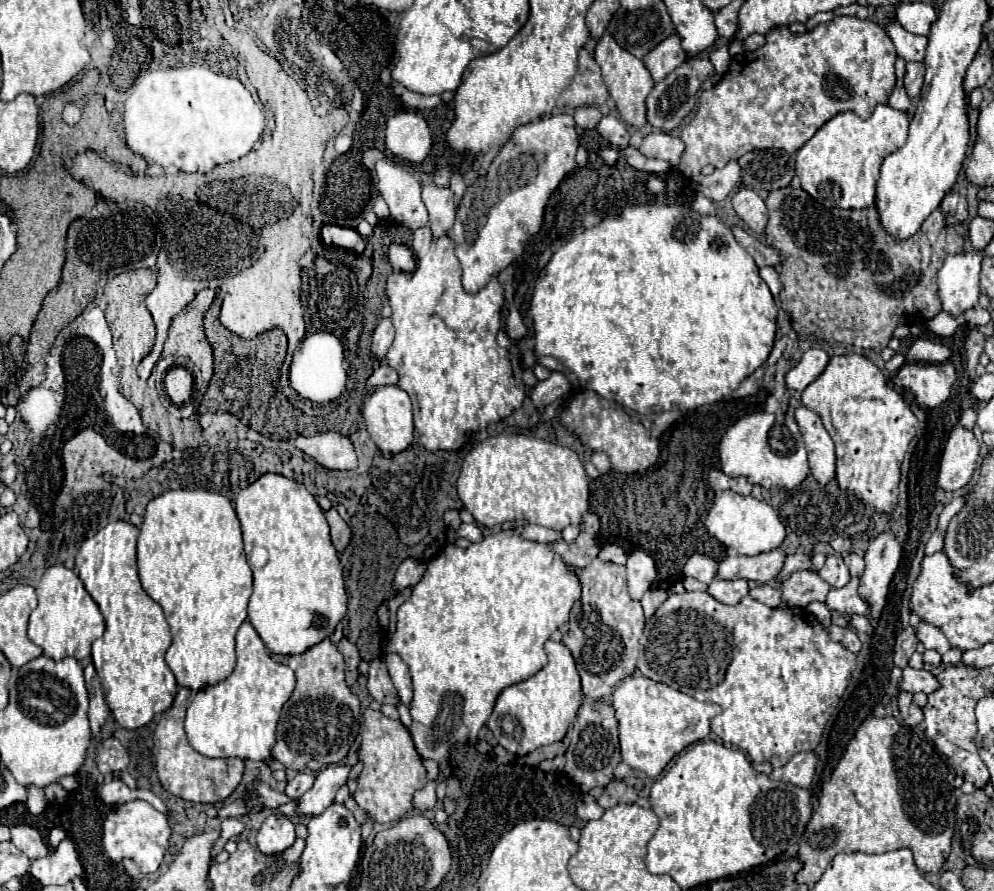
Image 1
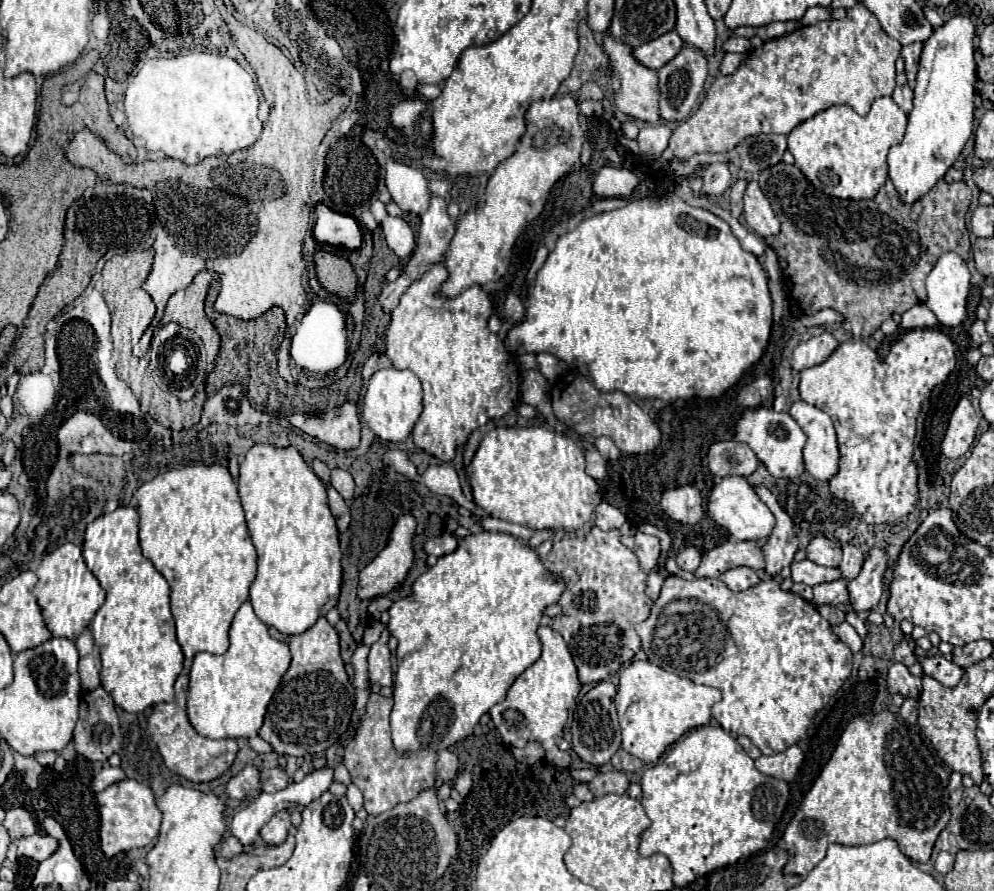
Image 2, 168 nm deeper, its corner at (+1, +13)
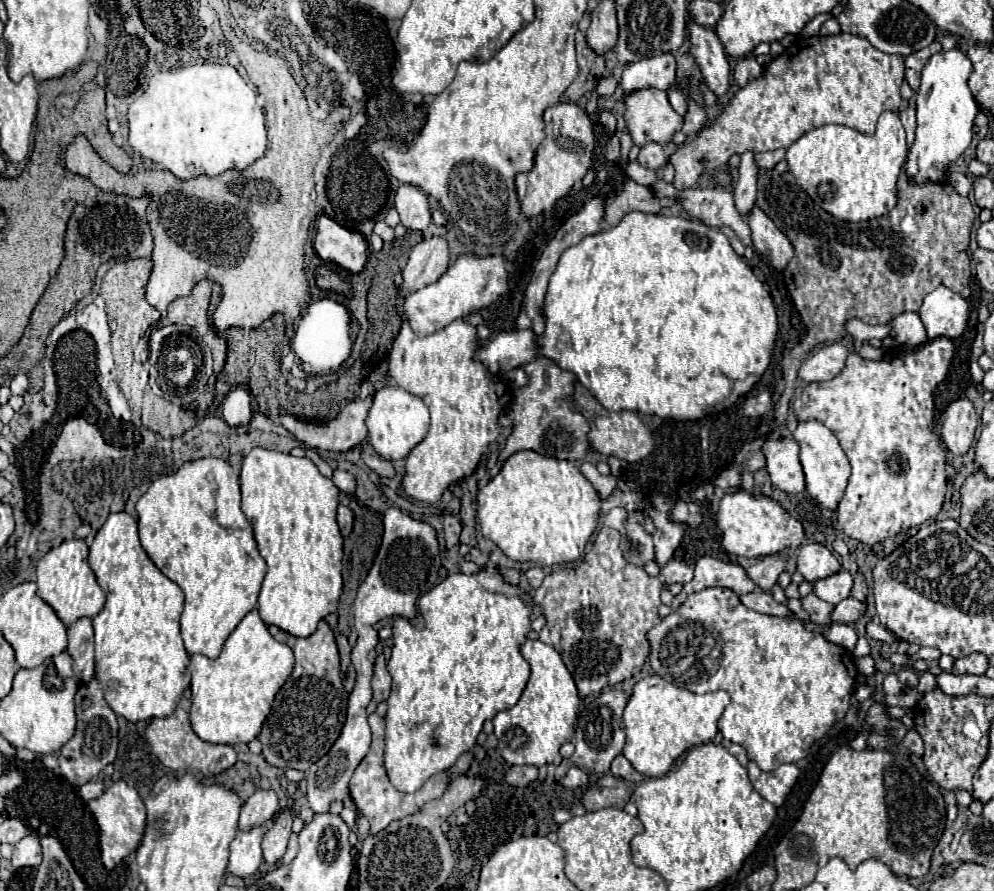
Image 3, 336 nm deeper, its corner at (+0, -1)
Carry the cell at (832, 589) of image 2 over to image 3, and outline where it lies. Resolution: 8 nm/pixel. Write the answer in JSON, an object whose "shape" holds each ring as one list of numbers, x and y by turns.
{"shape":[[808,594,808,596,802,600,802,606,808,610,810,620,812,620,814,624,826,626,826,624,830,622,834,604,828,604,828,602,824,602,824,600,818,600,816,594]]}

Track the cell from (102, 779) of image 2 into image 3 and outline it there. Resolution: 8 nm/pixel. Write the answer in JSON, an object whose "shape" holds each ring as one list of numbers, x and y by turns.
{"shape":[[88,782,88,784,80,786,80,796,82,796,82,800,86,800,86,802,88,802,88,800,94,800,94,798,102,796,104,788,106,788,104,782]]}

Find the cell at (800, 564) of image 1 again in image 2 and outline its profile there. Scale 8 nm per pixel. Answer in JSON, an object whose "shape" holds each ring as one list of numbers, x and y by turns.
{"shape":[[753,486,757,496,769,506,769,510,775,514,777,524,771,532,771,536,767,538,767,542,763,544,763,556,765,556,765,572,769,576,777,576,785,566,789,566,793,562,793,556,797,552,799,540,797,534,793,530,793,520,789,518,789,514,779,506,777,498,769,492,769,488,765,486]]}

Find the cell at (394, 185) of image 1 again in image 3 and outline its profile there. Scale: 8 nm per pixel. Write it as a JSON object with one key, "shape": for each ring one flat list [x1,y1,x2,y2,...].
{"shape":[[402,184,396,190,394,206,396,206,398,214,400,214,402,224,408,230,426,230,430,226,430,222,432,222,426,192,412,186,412,184]]}

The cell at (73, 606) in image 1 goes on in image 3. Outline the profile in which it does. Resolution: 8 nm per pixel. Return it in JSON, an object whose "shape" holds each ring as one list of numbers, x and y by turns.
{"shape":[[84,540,62,542,58,548,52,548,50,552,46,552,36,568,36,574,38,574,38,580,36,580,38,596,48,606,52,606,52,610,64,622,66,628,70,628,80,618,96,616,104,608,106,596,98,586,94,572,88,566,88,546]]}

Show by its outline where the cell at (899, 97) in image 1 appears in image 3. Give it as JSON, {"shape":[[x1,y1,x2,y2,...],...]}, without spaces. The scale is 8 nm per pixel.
{"shape":[[910,104,906,110,900,112,900,120,906,128,906,136,908,136,908,146,914,142,914,130,916,130,916,108]]}

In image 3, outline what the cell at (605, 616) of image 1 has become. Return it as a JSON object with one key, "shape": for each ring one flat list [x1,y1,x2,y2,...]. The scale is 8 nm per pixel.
{"shape":[[606,526,600,528,590,552,584,554,582,562,578,562,574,568,554,568,550,574,546,574,542,586,532,594,534,602,542,606,542,612,546,616,546,626,540,632,540,640,560,652,578,686,580,696,612,688,642,670,650,652,644,634,660,622,660,590,662,582,658,578,648,576,642,568,636,568,634,564,628,564,628,560,624,560,618,530]]}

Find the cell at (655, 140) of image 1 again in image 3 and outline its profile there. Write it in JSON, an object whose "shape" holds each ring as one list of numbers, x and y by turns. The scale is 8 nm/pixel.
{"shape":[[648,142,646,146,640,148,638,162,640,162,642,166,646,166,646,168,654,168,654,170,662,168,662,166,668,162,664,146,662,146,662,144,656,144,656,142]]}

